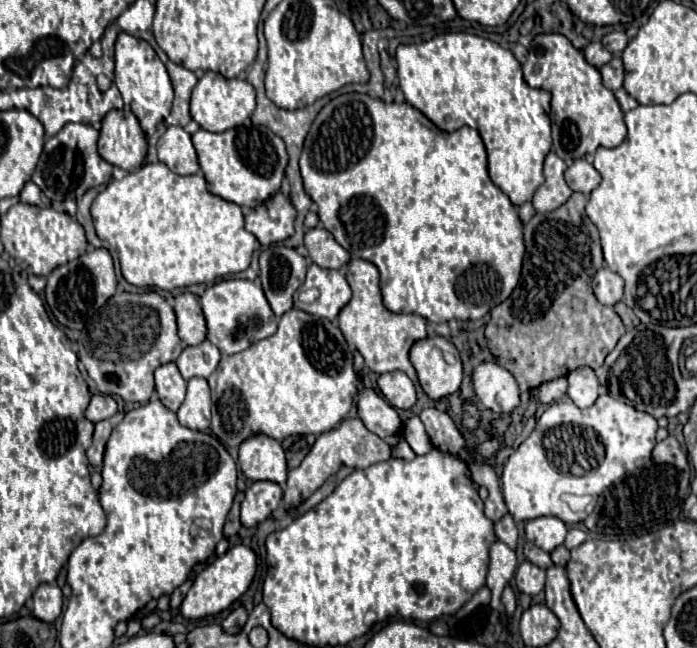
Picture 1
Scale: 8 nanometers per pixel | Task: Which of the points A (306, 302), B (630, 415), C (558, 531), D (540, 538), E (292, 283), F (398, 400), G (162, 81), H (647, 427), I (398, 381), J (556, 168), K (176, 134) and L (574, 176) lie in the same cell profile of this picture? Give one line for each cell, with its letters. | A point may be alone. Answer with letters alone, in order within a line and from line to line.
A
B H
C D
E
F I
G
J
K
L

